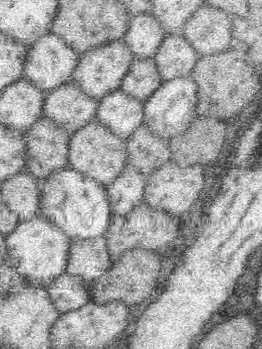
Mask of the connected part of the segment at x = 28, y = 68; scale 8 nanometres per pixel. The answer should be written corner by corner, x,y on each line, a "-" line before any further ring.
51,31
39,36
27,45
28,52
23,58
23,77
27,78
37,89
44,92
53,89
63,82
72,81
71,75
77,65
78,53
67,45
64,39

